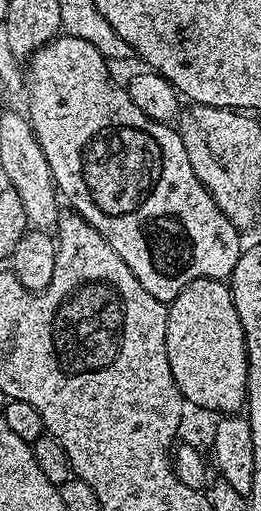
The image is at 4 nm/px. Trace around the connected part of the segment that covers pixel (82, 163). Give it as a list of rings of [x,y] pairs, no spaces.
[[[66,33],[60,34],[35,52],[29,60],[31,72],[27,75],[27,108],[25,111],[30,118],[31,127],[35,130],[37,141],[49,161],[49,169],[53,173],[60,196],[66,202],[68,199],[75,206],[72,207],[74,214],[83,218],[93,229],[97,229],[97,233],[101,233],[101,237],[105,237],[105,241],[121,257],[121,261],[125,261],[125,265],[129,265],[133,277],[137,277],[137,281],[141,281],[141,285],[145,285],[145,293],[157,297],[164,305],[169,305],[179,295],[179,291],[188,287],[193,281],[198,279],[226,280],[231,276],[239,256],[245,250],[245,243],[239,240],[240,228],[235,227],[229,221],[229,217],[225,217],[225,213],[221,213],[217,201],[213,201],[213,197],[207,192],[205,185],[201,185],[197,173],[193,173],[193,165],[189,165],[189,153],[185,153],[185,145],[181,141],[178,130],[174,126],[159,123],[145,113],[141,113],[141,109],[137,109],[137,105],[133,105],[133,101],[130,100],[126,86],[120,85],[111,78],[107,65],[108,60],[104,59],[97,49],[93,49],[93,45],[89,45],[89,41],[81,41],[81,37],[73,37]]]

